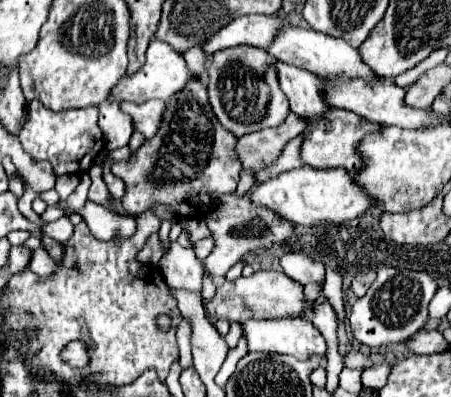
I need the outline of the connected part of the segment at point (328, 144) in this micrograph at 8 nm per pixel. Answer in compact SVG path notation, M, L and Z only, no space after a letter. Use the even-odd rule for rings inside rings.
M330 110L326 116L320 116L312 122L308 122L308 128L302 132L304 144L302 144L302 160L304 164L312 168L336 168L342 166L346 170L358 170L364 166L364 158L358 152L358 144L364 140L364 136L376 132L376 124L370 124L365 118L360 118L354 112L346 110Z

